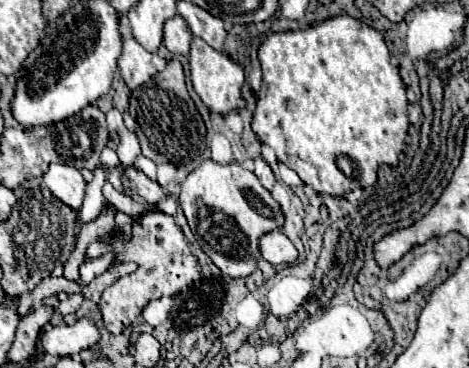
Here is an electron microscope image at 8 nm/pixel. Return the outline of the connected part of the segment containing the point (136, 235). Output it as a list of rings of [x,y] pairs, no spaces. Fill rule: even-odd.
[[[161,211],[147,213],[143,217],[133,219],[133,235],[131,239],[113,235],[109,239],[99,239],[89,245],[87,257],[101,257],[107,251],[117,251],[115,263],[123,261],[135,261],[139,267],[135,273],[125,275],[111,287],[107,287],[101,295],[101,313],[105,329],[111,333],[121,333],[127,325],[131,325],[145,305],[151,299],[159,299],[163,295],[177,295],[183,287],[191,285],[199,277],[199,261],[191,255],[189,243],[185,241],[185,235],[181,227],[175,223],[171,215],[165,215]]]

